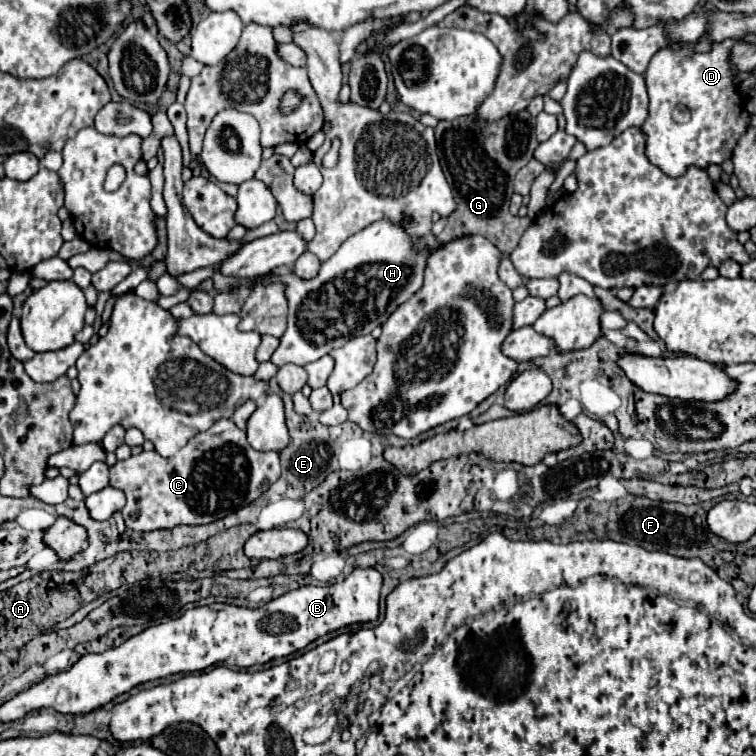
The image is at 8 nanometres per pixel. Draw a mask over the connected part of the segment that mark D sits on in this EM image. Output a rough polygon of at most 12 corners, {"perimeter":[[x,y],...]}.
{"perimeter":[[668,44],[644,72],[646,158],[678,178],[750,126],[730,50]]}

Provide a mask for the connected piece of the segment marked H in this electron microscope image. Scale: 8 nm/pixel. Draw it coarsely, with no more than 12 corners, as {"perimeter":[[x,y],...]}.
{"perimeter":[[380,220],[284,282],[270,360],[306,366],[422,286],[430,252]]}

